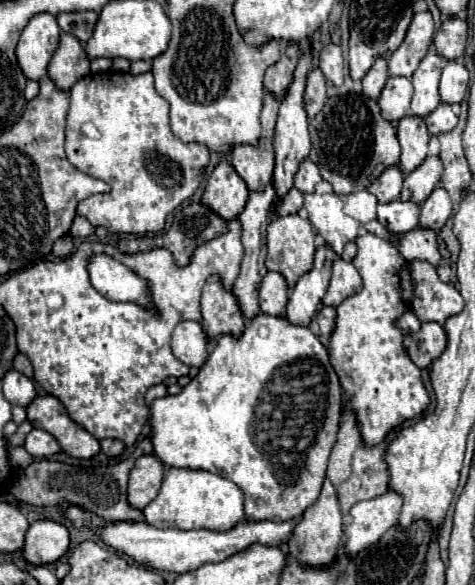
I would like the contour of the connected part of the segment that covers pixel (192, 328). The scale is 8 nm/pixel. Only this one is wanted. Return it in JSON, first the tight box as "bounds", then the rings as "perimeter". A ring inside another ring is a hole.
{"bounds":[171,320,209,368],"perimeter":[[[193,320],[179,322],[173,330],[171,350],[183,364],[197,368],[203,366],[209,352],[207,352],[207,334],[201,322],[193,322]]]}

